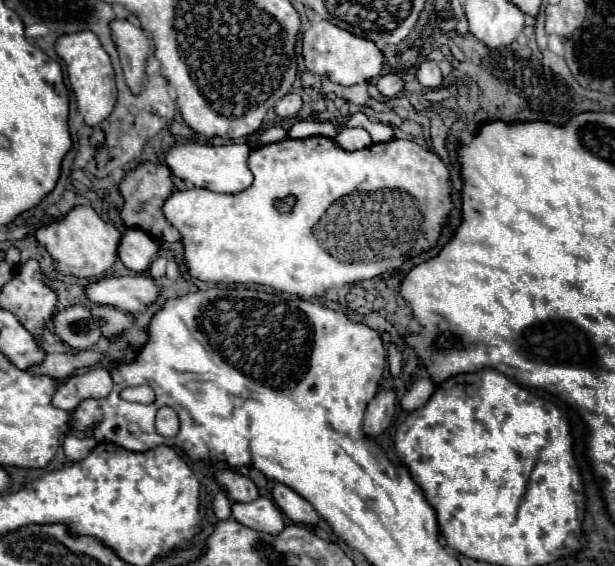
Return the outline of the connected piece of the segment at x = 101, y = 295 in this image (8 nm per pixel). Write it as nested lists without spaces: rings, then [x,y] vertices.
[[[123,275],[105,277],[99,281],[89,281],[85,287],[85,297],[93,305],[111,305],[125,311],[143,311],[159,295],[159,287],[151,277],[143,275]]]

